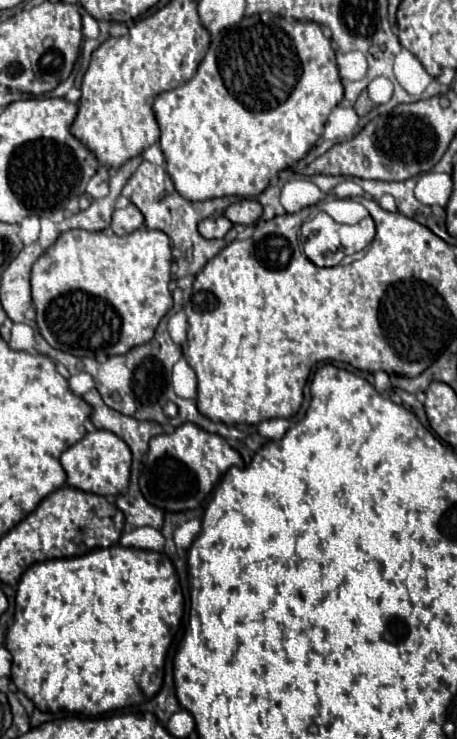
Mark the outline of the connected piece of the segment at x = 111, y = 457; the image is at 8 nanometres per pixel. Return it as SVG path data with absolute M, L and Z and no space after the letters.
M96 430L92 434L86 434L80 442L70 446L62 456L60 464L68 474L68 486L92 492L98 496L118 496L125 494L130 482L130 460L132 454L124 440L116 438L114 434L108 434L106 430Z

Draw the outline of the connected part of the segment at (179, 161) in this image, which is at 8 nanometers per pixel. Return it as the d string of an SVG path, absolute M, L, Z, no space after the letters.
M254 14L254 16L242 18L242 22L238 22L236 26L214 36L204 60L198 66L198 72L184 86L176 88L176 90L162 92L154 100L152 110L154 110L156 122L160 126L160 140L162 140L162 152L166 158L166 170L168 170L176 190L180 192L182 198L188 198L192 202L202 202L202 200L222 198L222 196L244 196L246 198L246 196L262 194L282 170L286 170L288 166L294 166L298 160L302 160L306 156L306 152L322 136L328 114L332 112L332 108L336 108L336 104L342 98L344 98L344 88L342 88L338 66L336 66L336 54L332 50L330 40L324 36L322 28L316 22L286 20L286 18L276 16L276 14L266 14L266 24L264 24L260 14Z

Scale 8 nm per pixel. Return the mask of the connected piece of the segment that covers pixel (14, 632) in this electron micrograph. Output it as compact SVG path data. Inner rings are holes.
M120 544L110 546L110 548L98 548L94 552L88 552L84 556L74 556L74 558L56 558L56 560L46 560L30 566L18 584L16 590L16 614L14 614L14 624L8 628L6 634L6 646L12 654L12 682L18 690L22 690L38 710L42 712L78 712L86 716L100 716L104 712L112 712L116 708L124 708L130 704L140 704L144 700L150 700L158 694L164 678L164 660L166 652L172 642L172 628L182 620L184 614L184 596L182 588L178 582L178 574L174 570L174 564L170 558L162 552L152 552L152 550L136 550L136 548L124 548Z

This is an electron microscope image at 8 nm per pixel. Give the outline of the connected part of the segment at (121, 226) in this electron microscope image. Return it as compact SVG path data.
M130 204L128 208L116 210L116 212L112 214L110 230L112 230L114 234L118 234L118 236L124 236L124 234L130 234L130 232L138 230L142 224L144 224L142 212L140 212L134 204Z

